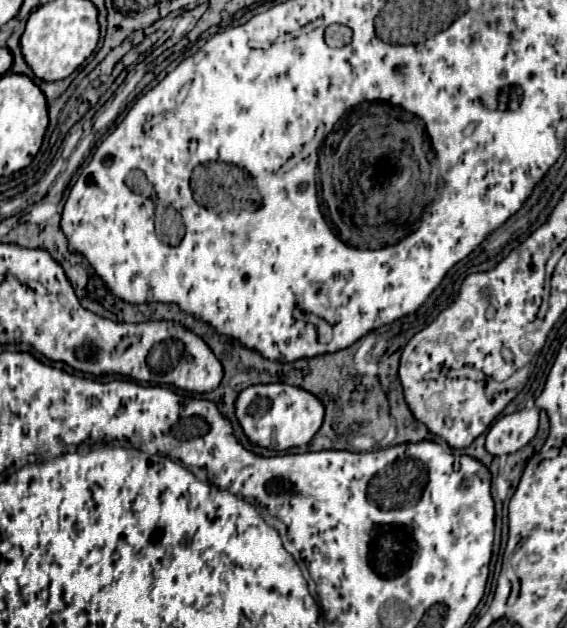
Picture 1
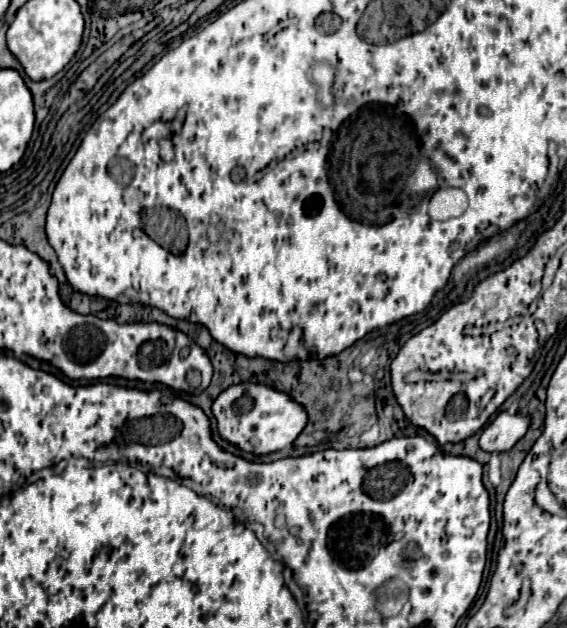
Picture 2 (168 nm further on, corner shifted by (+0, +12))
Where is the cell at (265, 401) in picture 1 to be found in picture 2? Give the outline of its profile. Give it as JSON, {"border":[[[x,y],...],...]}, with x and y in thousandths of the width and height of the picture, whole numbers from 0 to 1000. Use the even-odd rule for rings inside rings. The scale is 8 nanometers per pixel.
{"border":[[[423,610],[395,619],[374,642],[374,658],[381,664],[388,696],[444,725],[473,725],[515,709],[543,674],[543,661],[533,645],[515,639],[504,626],[451,610]]]}

